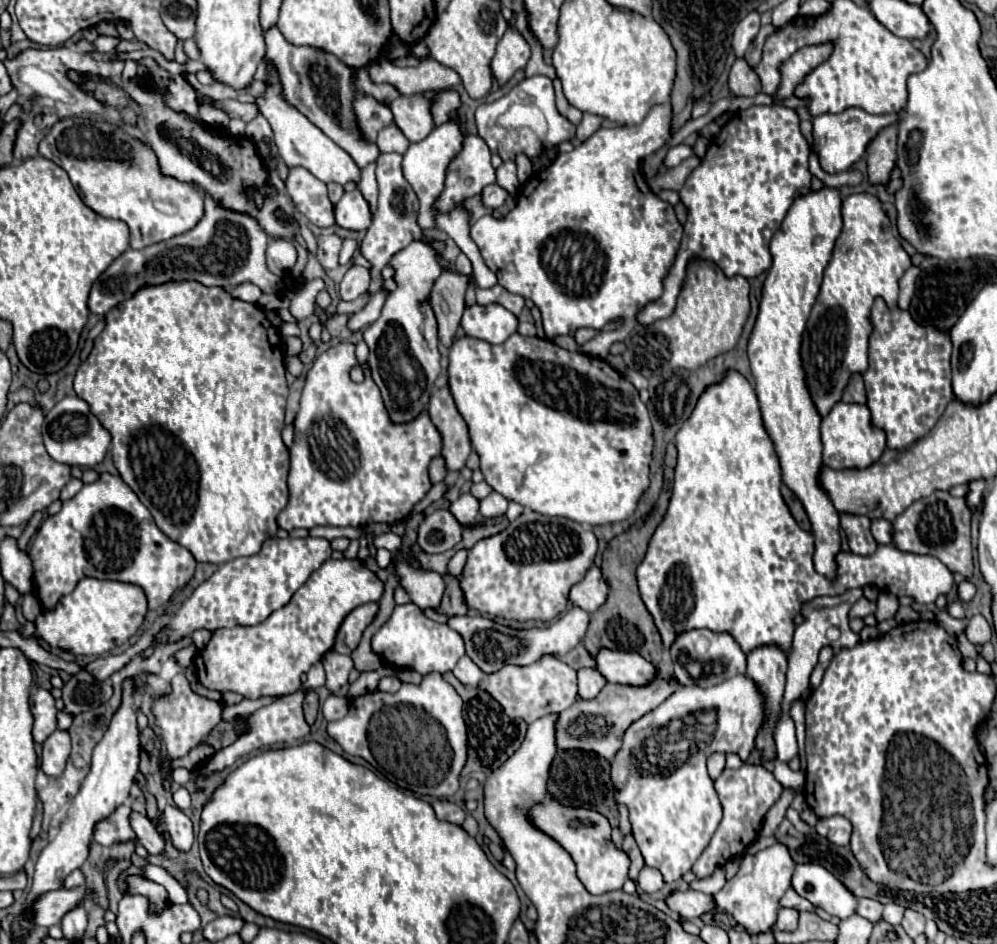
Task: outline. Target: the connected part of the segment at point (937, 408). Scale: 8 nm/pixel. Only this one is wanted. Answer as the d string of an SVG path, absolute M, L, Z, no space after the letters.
M882 298L872 306L868 370L862 372L872 424L886 432L888 448L902 450L926 436L952 400L950 332L920 326L908 310L888 308Z

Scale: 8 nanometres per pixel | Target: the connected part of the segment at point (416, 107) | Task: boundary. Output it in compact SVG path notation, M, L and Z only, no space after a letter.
M424 94L398 96L390 104L390 110L394 114L396 126L402 130L402 134L412 144L422 142L434 130L430 104L428 104L428 98Z

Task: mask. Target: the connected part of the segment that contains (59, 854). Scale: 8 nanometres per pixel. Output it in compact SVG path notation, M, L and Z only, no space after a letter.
M126 678L122 684L122 704L114 712L108 730L104 732L102 740L96 744L94 754L92 754L92 768L88 776L84 778L84 786L74 798L72 806L68 808L64 820L60 822L60 832L56 838L42 850L38 862L36 862L36 872L34 872L34 882L30 896L26 900L26 908L30 906L30 900L42 892L58 890L62 888L62 880L76 868L82 866L82 862L88 858L88 846L90 846L90 836L92 828L98 820L110 816L116 806L126 802L130 788L134 784L134 776L138 772L138 754L140 754L140 740L138 740L138 708L134 708L134 694L136 694L136 684L132 678Z

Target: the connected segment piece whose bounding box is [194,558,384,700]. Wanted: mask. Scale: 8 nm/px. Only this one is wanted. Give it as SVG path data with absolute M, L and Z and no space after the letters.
M330 558L294 592L288 604L274 610L260 624L218 628L194 660L198 680L210 690L232 690L250 700L292 694L300 690L302 674L334 648L344 618L366 602L378 602L382 592L384 584L358 558Z

